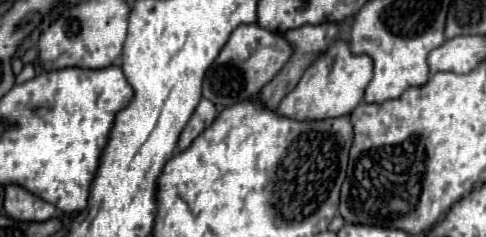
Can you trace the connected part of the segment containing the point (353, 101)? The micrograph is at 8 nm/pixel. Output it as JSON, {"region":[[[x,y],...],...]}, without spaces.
{"region":[[[337,41],[303,73],[297,87],[279,103],[277,115],[295,121],[325,121],[331,117],[349,115],[359,101],[363,101],[363,93],[371,77],[373,61],[367,55],[355,57],[347,43]]]}

